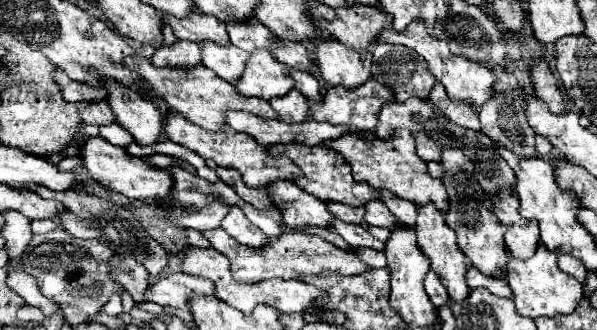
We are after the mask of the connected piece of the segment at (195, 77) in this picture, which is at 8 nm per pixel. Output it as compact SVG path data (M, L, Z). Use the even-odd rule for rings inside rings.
M135 57L135 71L153 87L153 91L157 93L157 97L165 99L171 107L171 111L181 113L183 117L187 117L191 123L207 129L207 131L219 131L225 127L225 113L229 109L233 111L249 111L257 117L277 117L275 111L271 109L269 101L259 101L255 97L243 97L235 85L219 79L215 73L211 73L211 69L199 65L195 69L183 71L183 69L159 69L153 67L151 61L143 59L143 57Z

